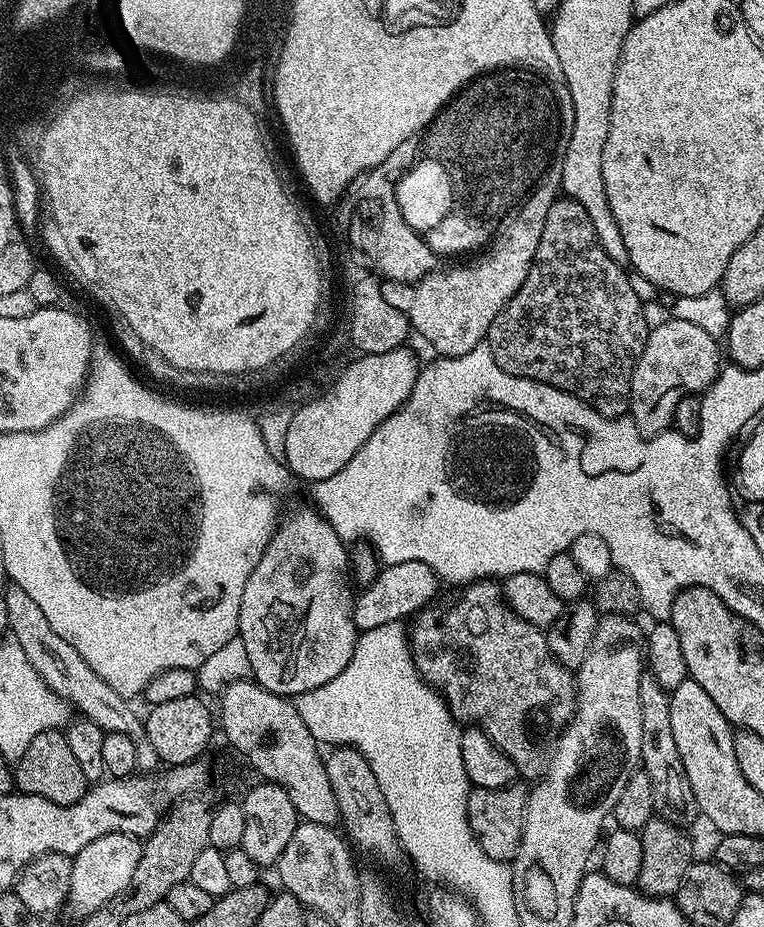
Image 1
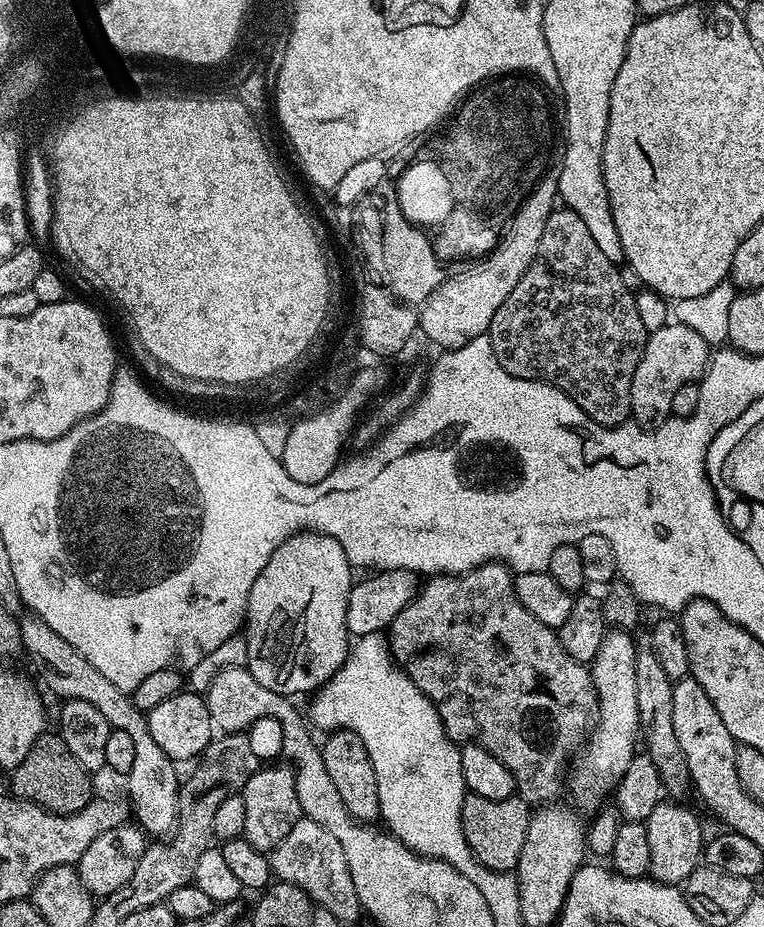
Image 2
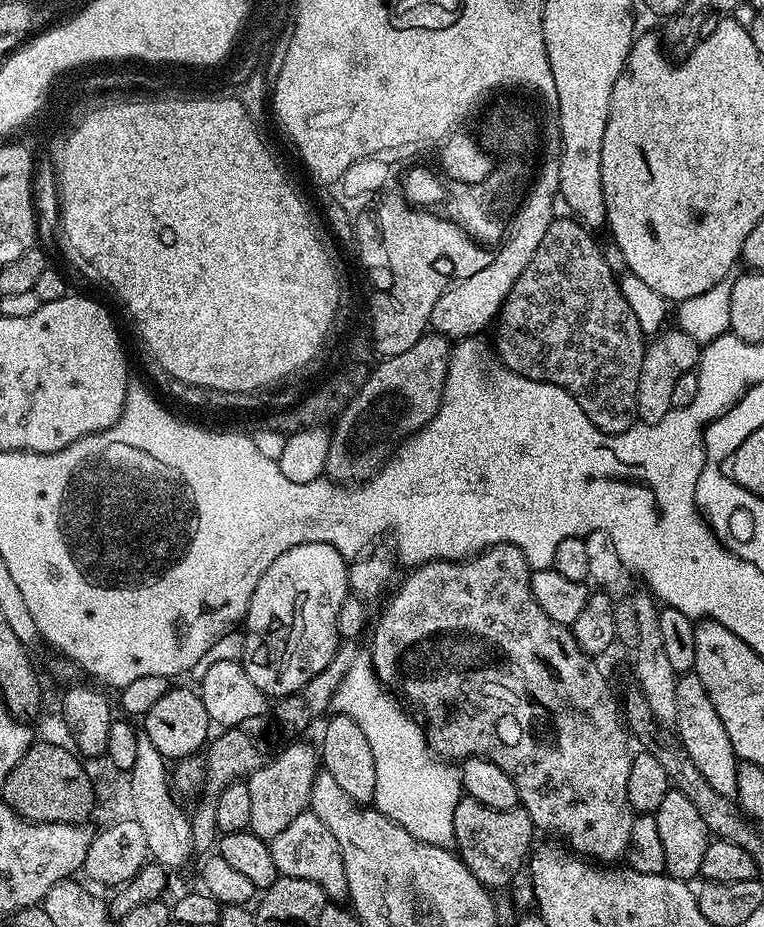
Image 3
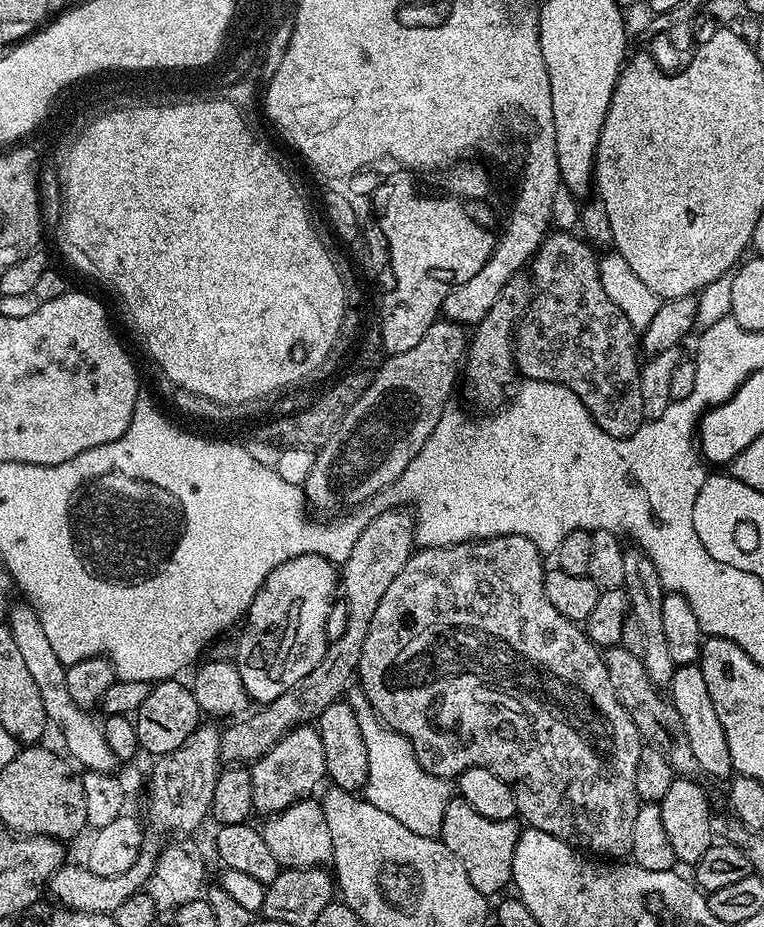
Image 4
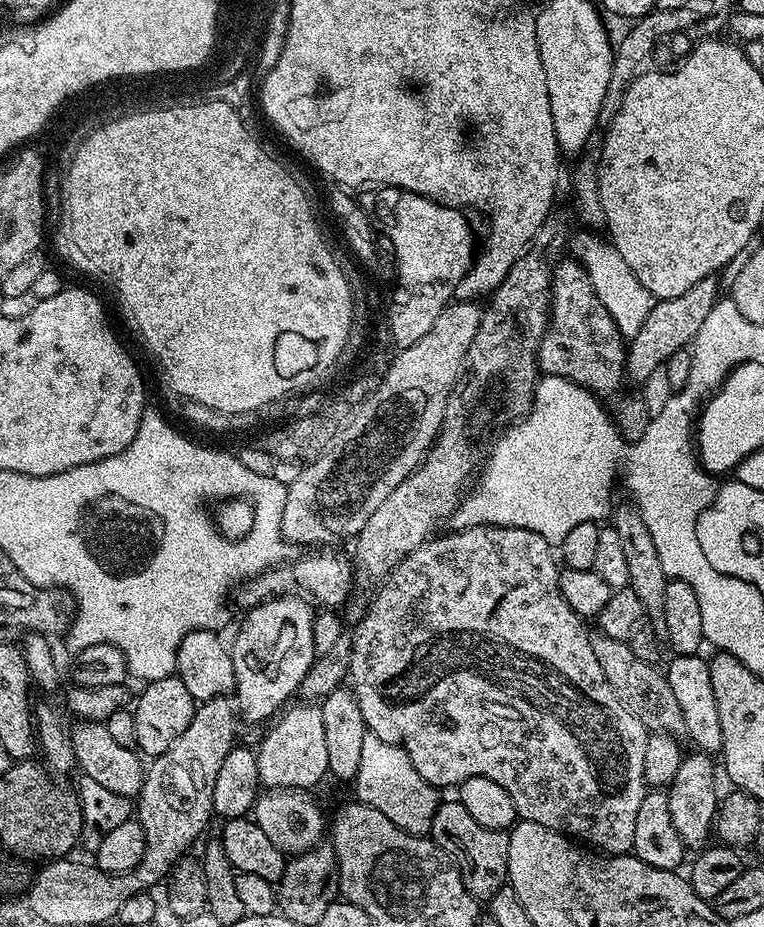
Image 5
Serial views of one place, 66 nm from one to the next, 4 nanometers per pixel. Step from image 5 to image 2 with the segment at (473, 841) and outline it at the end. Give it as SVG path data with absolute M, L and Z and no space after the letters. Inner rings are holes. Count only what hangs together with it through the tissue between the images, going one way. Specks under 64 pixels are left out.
M468 792L462 802L460 817L462 834L466 834L466 842L476 861L495 872L512 872L520 860L522 846L526 842L530 805L518 794L505 800L495 800Z

